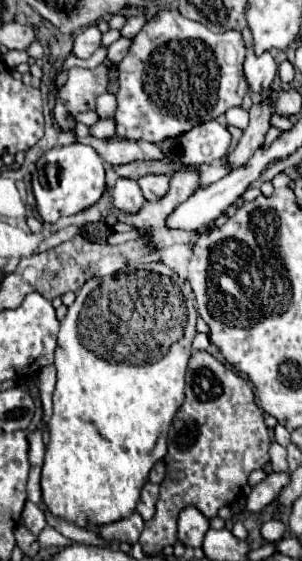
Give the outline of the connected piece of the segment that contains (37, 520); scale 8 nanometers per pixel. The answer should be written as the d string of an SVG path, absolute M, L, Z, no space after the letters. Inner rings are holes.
M25 503L25 507L23 507L23 513L21 513L21 523L33 533L33 535L39 535L39 531L47 525L45 523L45 515L43 515L43 511L35 505L35 503Z

